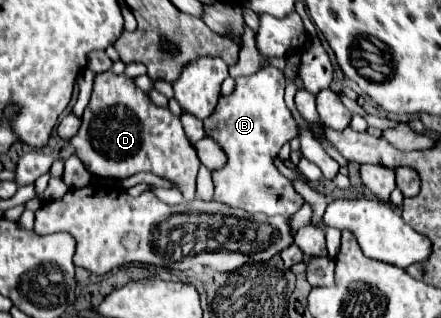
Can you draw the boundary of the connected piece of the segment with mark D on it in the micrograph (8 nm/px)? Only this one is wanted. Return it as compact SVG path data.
M111 70L95 76L93 96L83 112L81 130L59 154L61 160L69 156L79 156L93 176L123 180L137 172L151 172L181 190L185 202L195 198L195 178L201 162L183 132L181 120L167 106L155 106L131 78L117 76Z

